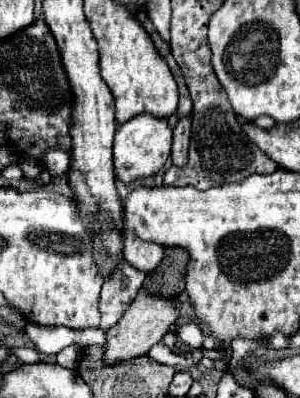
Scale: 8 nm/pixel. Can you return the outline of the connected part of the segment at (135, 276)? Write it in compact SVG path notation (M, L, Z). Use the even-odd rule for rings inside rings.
M124 259L116 263L112 269L112 275L104 281L102 293L100 293L100 329L106 331L118 323L118 319L124 315L132 299L136 297L138 289L144 283L146 273L134 269Z

